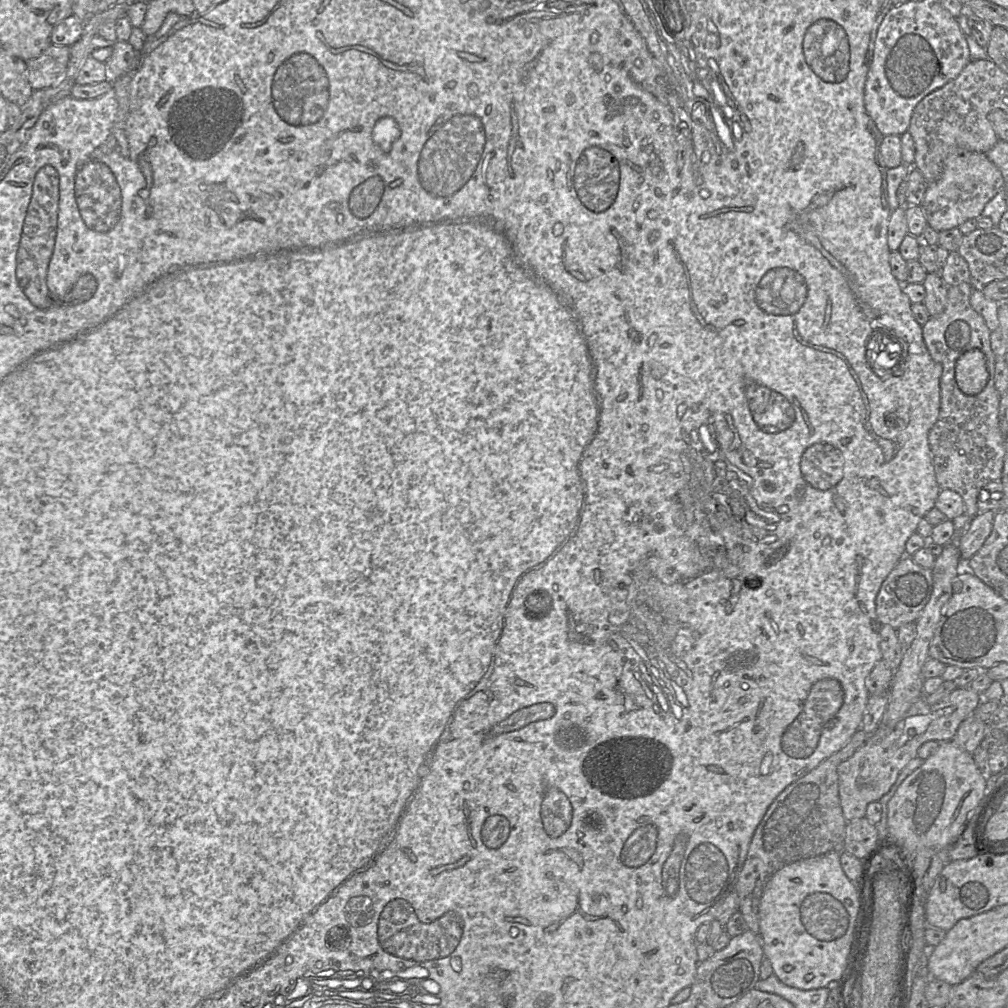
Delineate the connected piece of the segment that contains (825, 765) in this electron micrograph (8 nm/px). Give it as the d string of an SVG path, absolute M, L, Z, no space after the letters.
M859 728L842 749L788 785L774 799L758 824L732 889L739 898L739 912L748 930L754 934L760 933L758 911L764 887L775 872L795 861L829 852L844 852L847 821L840 804L837 768L864 745L867 739L868 735Z

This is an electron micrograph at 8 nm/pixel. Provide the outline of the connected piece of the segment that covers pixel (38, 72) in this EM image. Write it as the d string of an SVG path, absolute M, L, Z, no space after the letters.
M50 44L38 57L26 61L33 91L56 84L64 76L69 57L70 46Z

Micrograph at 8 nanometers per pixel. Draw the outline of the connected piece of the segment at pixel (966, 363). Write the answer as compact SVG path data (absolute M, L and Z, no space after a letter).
M971 349L963 353L956 361L955 378L964 394L979 394L989 381L985 354L979 349Z

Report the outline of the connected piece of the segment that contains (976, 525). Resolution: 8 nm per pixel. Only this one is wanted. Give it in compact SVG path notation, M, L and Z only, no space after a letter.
M996 512L978 513L968 524L966 531L957 534L957 546L963 562L970 560L989 537Z

